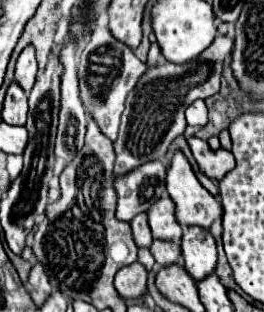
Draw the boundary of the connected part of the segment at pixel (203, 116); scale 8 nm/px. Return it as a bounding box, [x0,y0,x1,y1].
[187,99,207,127]

